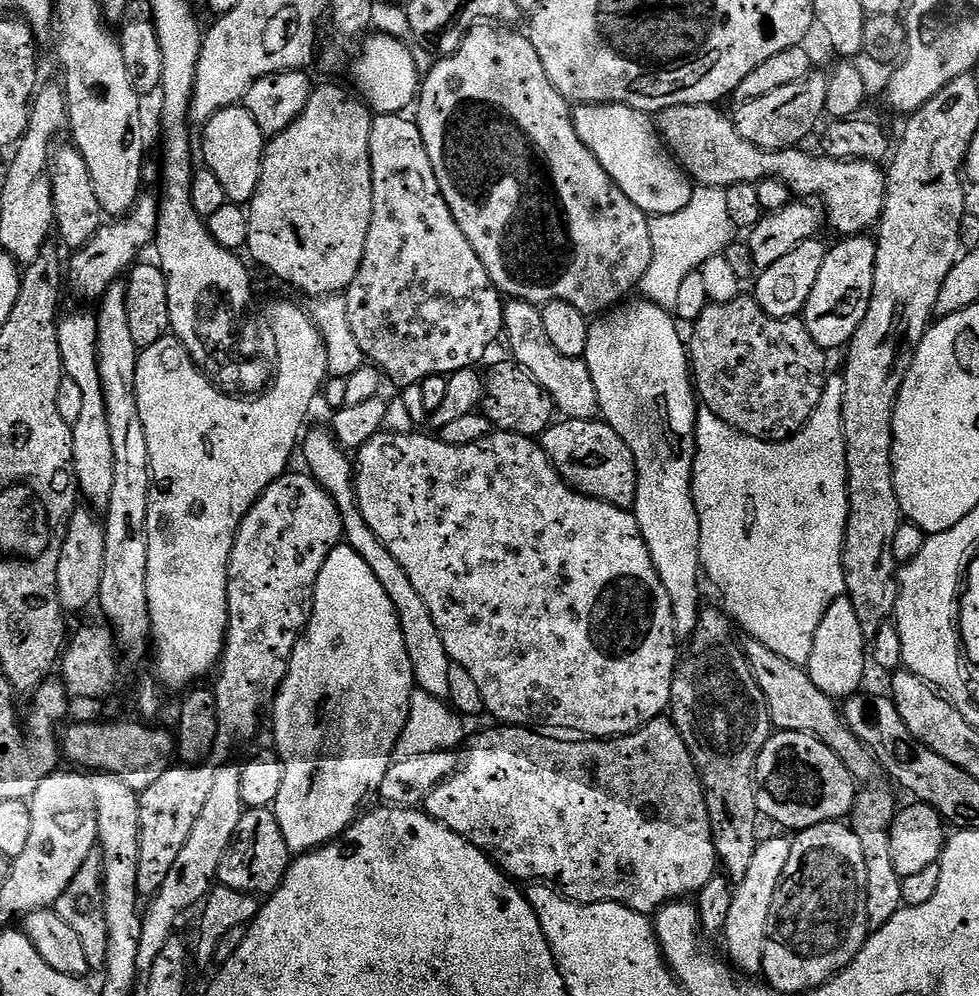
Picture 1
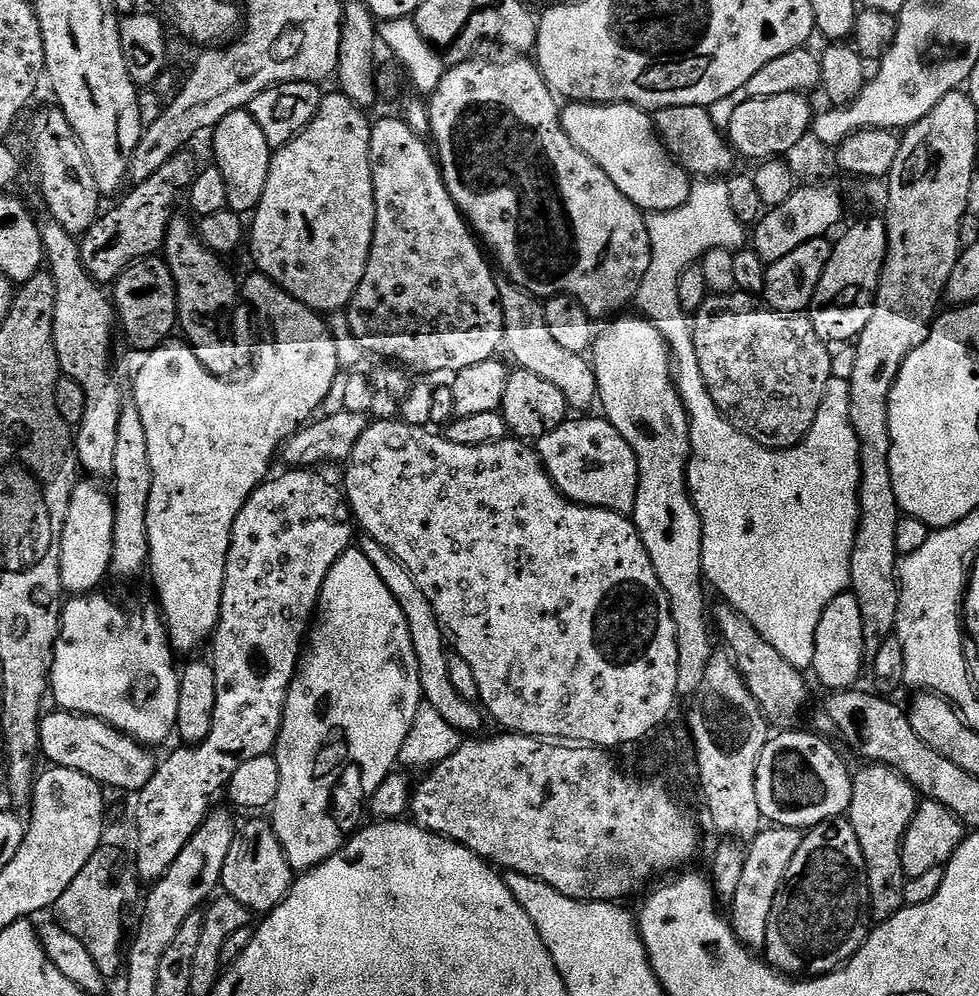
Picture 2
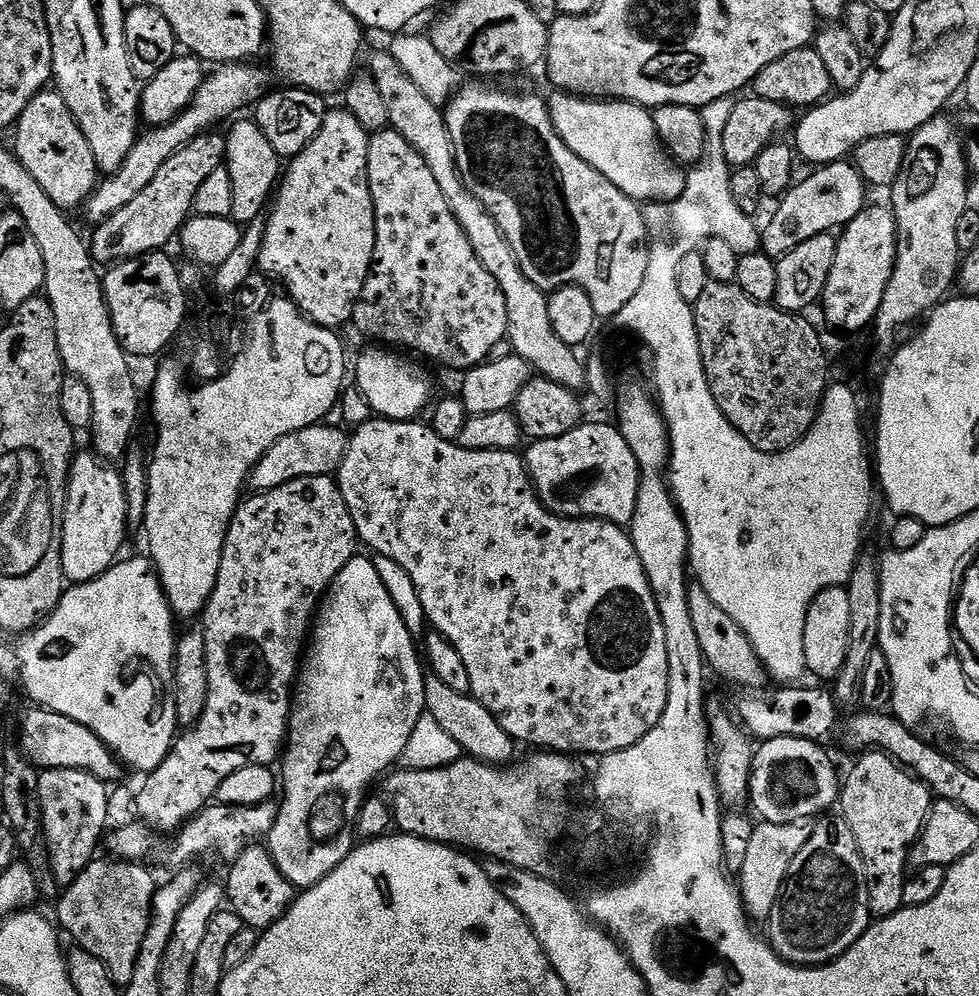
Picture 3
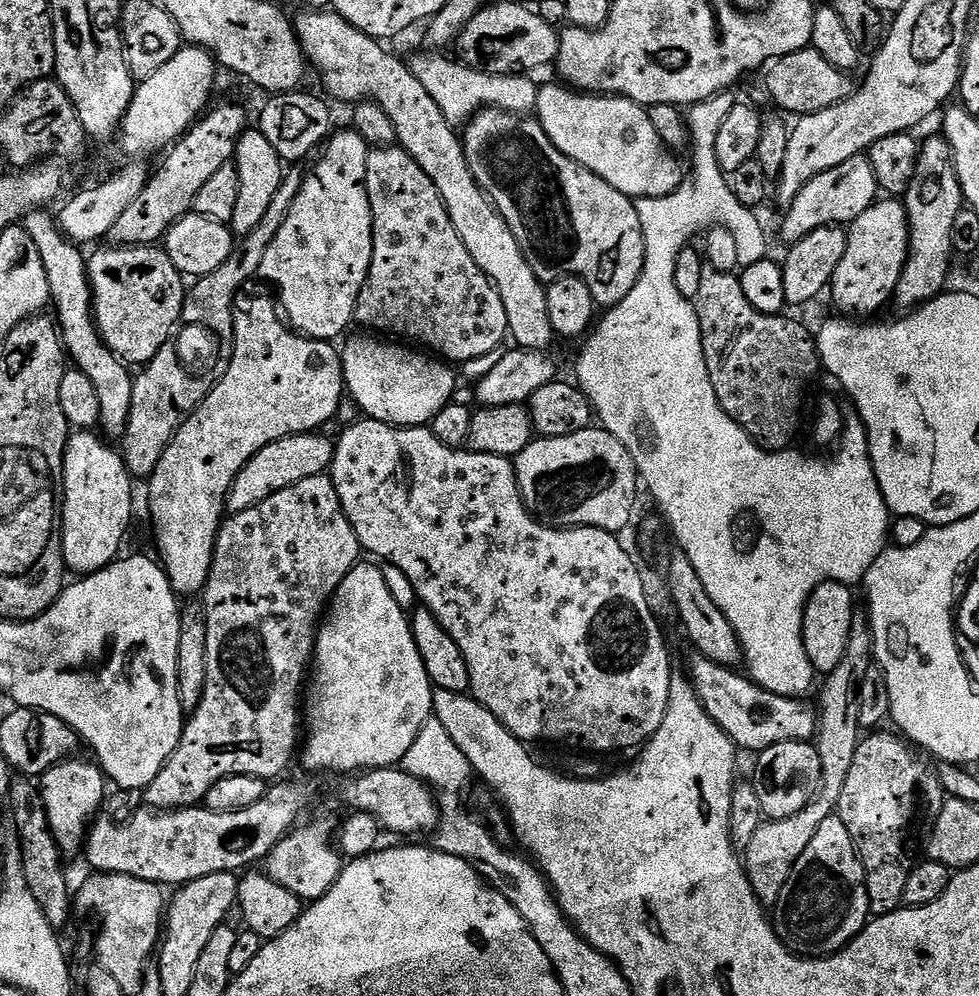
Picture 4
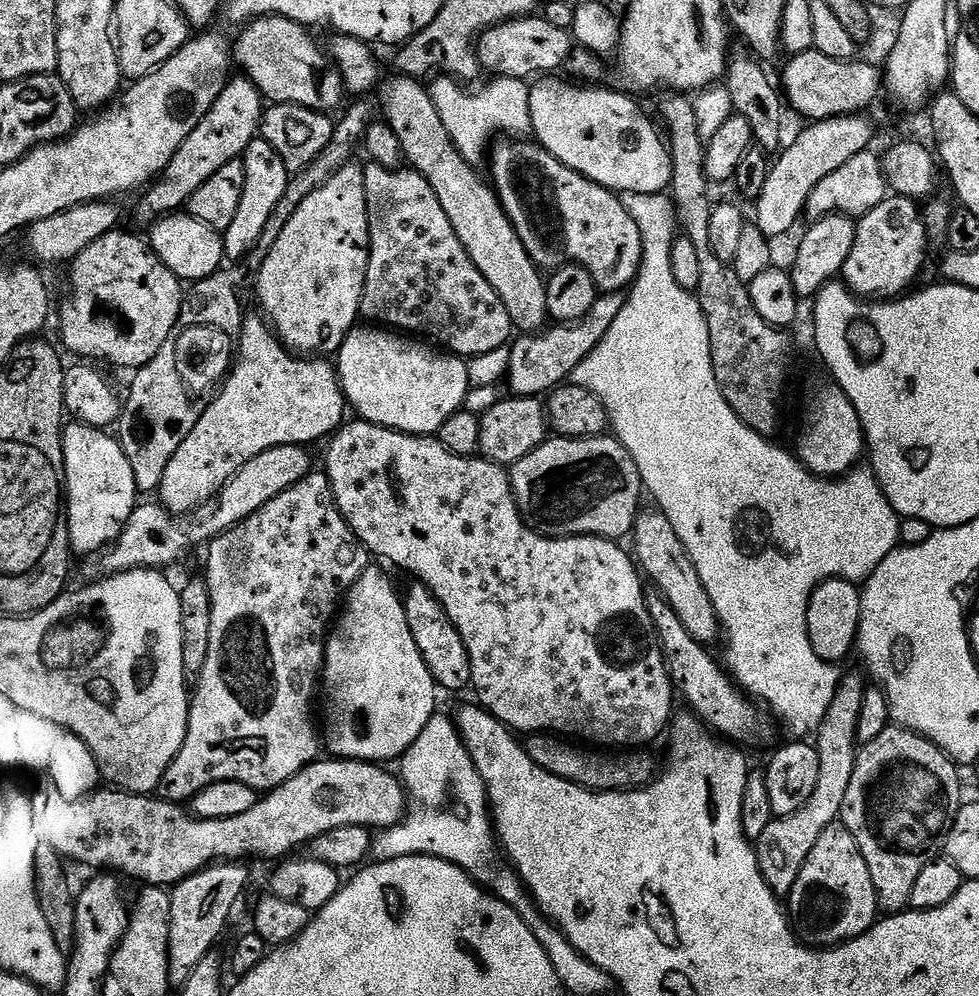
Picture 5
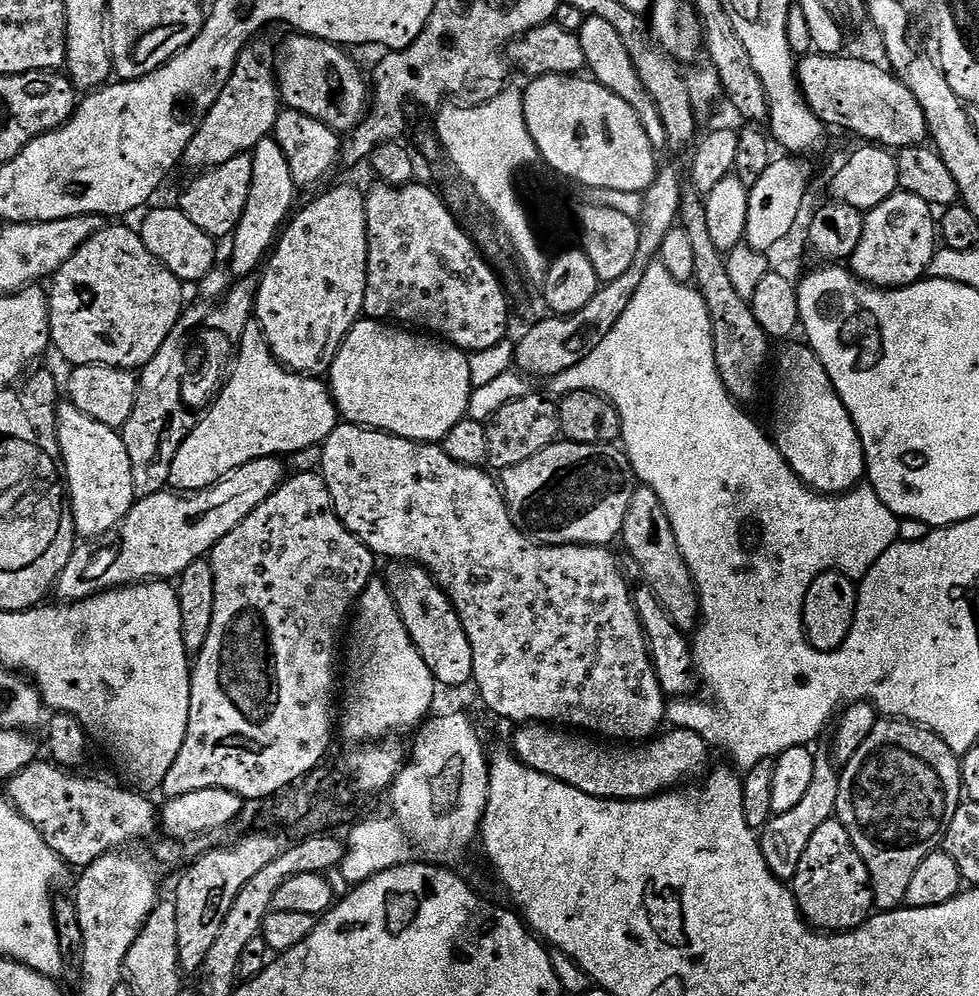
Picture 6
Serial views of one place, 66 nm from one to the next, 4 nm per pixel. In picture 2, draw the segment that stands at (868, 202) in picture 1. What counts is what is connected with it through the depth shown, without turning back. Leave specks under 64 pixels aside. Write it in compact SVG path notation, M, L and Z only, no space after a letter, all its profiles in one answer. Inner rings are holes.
M694 106L661 108L655 113L654 123L656 135L660 137L665 148L676 157L684 171L693 177L720 178L733 171L732 163L737 163L738 157L725 133L710 118L708 109Z

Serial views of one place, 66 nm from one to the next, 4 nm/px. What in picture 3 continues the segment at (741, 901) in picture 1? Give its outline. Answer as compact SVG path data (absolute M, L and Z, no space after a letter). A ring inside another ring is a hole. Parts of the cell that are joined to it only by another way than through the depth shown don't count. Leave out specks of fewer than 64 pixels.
M808 822L798 824L756 824L750 846L742 870L738 874L740 897L744 899L744 909L748 911L748 918L753 922L767 922L774 906L780 897L782 886L790 874L790 866L794 858L798 858L802 846L810 842L813 825Z

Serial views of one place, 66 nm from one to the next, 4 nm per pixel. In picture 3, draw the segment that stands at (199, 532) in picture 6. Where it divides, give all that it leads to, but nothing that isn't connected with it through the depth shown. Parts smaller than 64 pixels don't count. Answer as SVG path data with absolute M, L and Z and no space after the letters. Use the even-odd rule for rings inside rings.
M329 422L311 424L294 434L286 434L286 438L278 438L266 454L252 468L250 488L253 493L269 492L278 486L286 486L286 482L294 482L303 476L332 476L339 473L340 464L348 449L349 433L343 427L335 428Z

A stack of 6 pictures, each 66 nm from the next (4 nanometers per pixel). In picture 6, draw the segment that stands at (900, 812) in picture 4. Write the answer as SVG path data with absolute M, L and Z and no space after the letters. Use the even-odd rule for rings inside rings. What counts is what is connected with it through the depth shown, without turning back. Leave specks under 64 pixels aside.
M899 718L877 719L874 730L870 730L870 738L858 746L858 754L854 754L840 772L835 819L846 826L850 842L854 842L862 862L866 862L872 883L872 903L879 911L892 912L905 907L906 890L910 890L910 882L918 866L922 866L922 858L943 845L944 831L950 826L961 803L961 757L956 756L938 734L920 724Z

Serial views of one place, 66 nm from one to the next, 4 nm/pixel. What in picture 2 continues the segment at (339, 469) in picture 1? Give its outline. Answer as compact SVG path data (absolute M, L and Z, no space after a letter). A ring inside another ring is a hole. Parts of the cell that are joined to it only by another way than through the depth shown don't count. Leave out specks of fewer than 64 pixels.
M367 538L361 539L361 541L358 544L360 551L366 554L366 558L370 558L374 570L378 570L378 574L382 577L382 582L386 582L390 594L394 594L398 606L402 606L402 614L406 614L406 626L410 626L410 642L414 642L414 654L418 658L420 694L423 703L434 706L434 710L438 710L438 714L442 714L442 718L446 718L446 722L450 722L450 726L454 726L462 734L479 733L476 731L480 728L481 709L475 703L459 696L454 690L454 685L450 683L444 631L440 628L440 623L426 594L422 594L422 590L418 590L418 582L414 582L414 578L410 578L410 574L402 566L402 562L398 562L392 557L381 544Z

